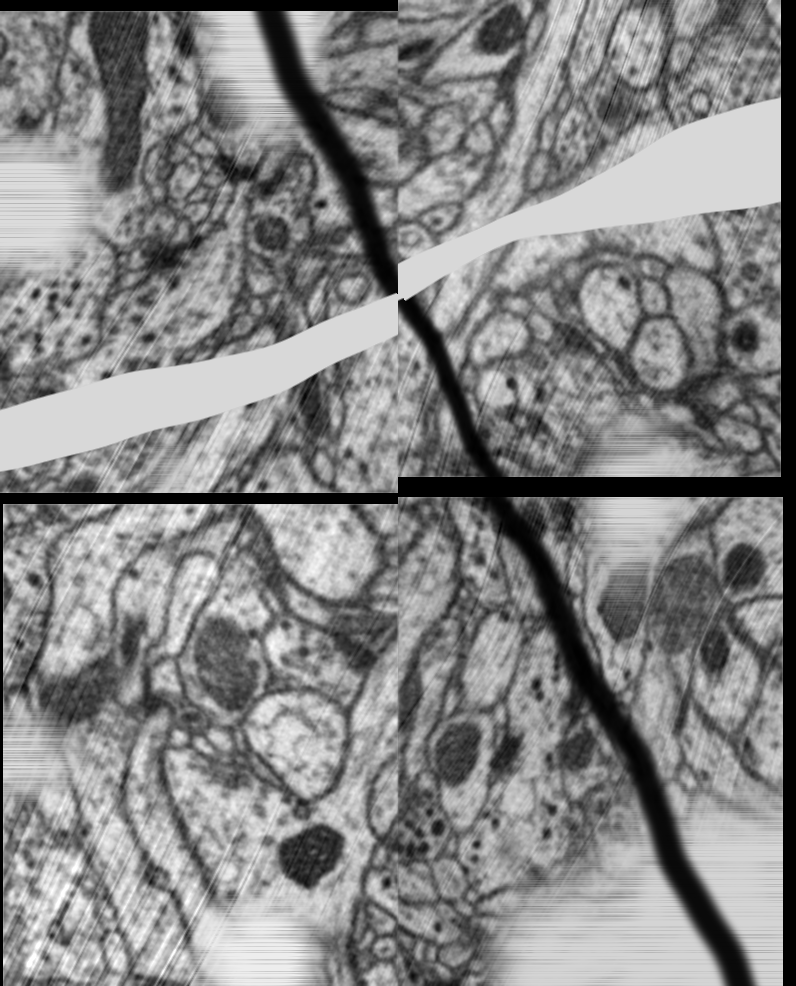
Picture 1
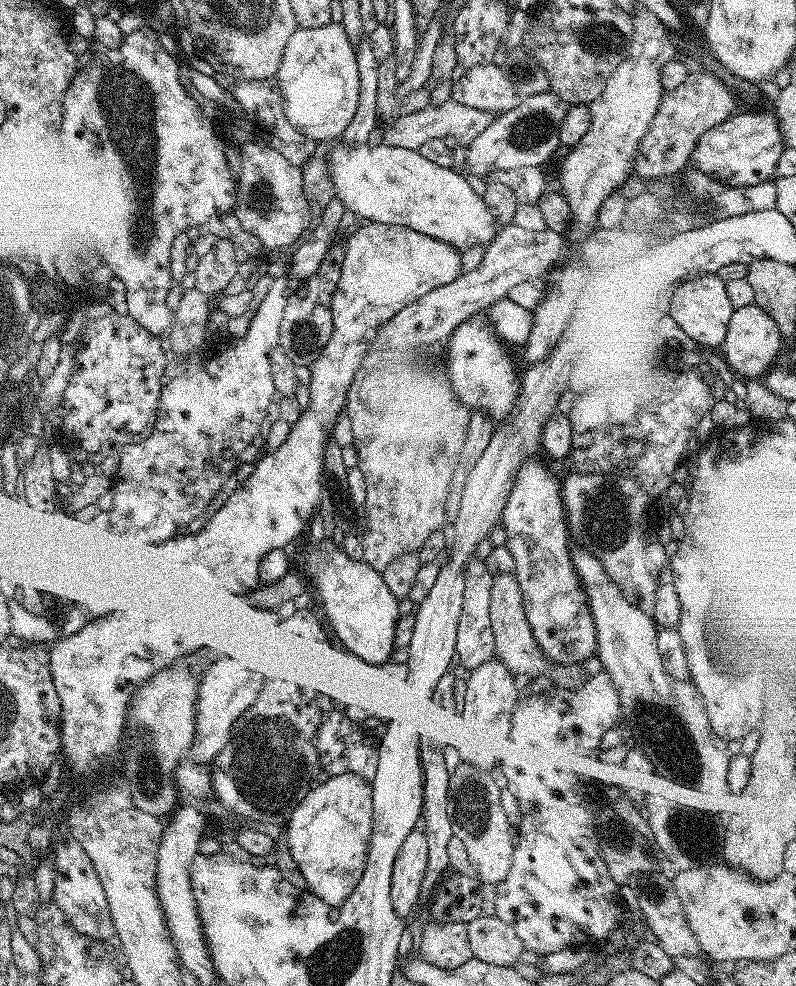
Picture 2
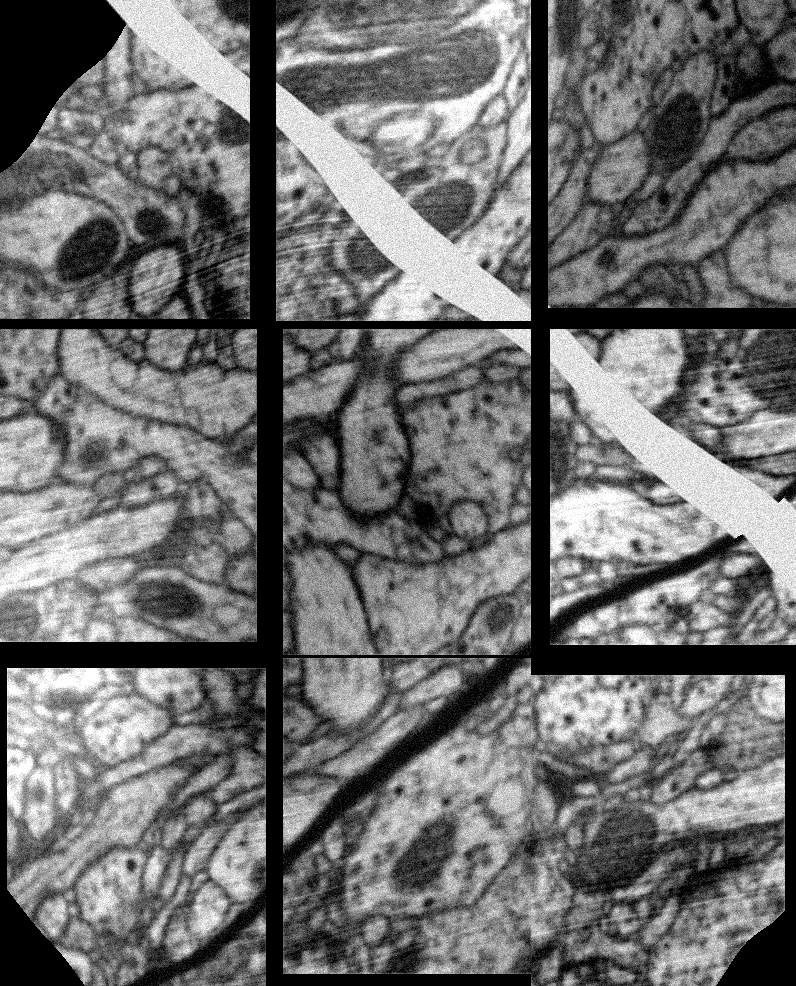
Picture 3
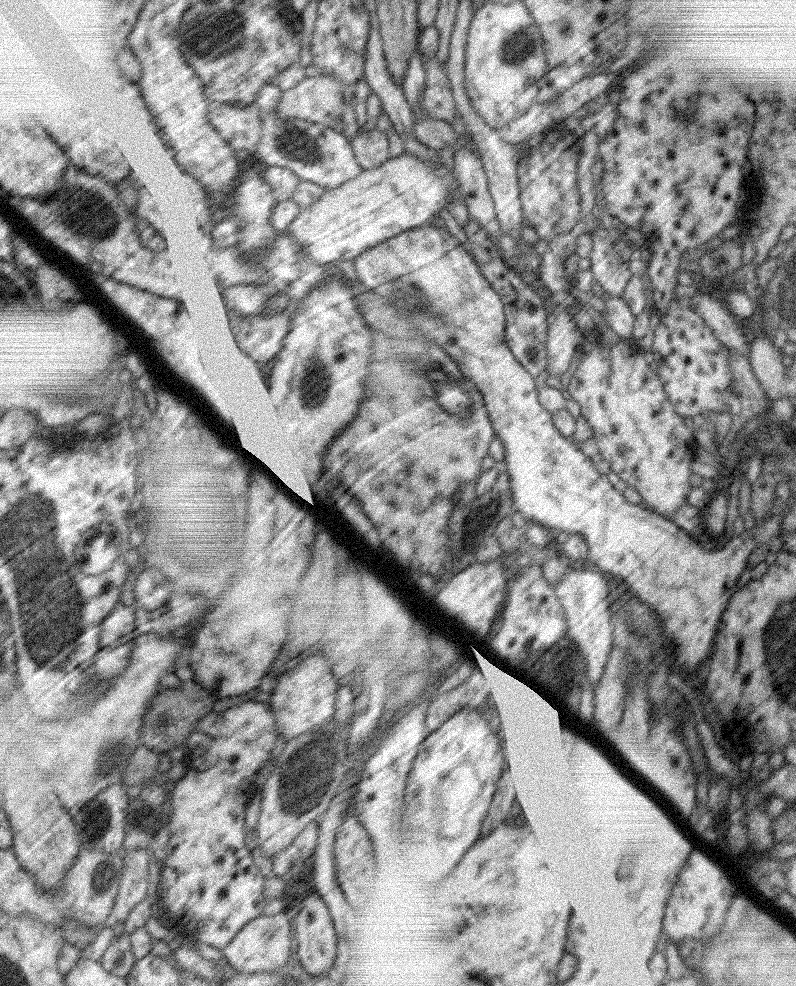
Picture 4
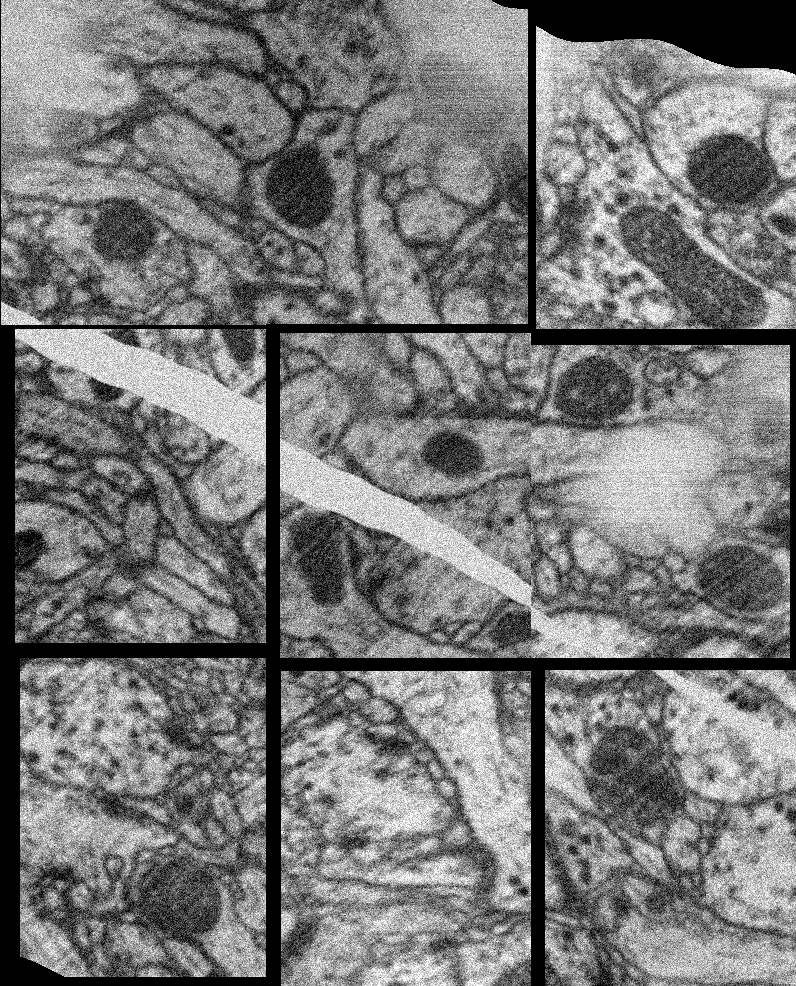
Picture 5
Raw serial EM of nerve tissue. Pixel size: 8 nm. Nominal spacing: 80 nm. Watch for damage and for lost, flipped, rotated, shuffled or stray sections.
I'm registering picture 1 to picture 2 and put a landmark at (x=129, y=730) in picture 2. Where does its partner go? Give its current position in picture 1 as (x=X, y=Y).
(x=116, y=618)

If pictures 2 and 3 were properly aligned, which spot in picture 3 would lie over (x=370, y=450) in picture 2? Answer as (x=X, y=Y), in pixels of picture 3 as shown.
(x=504, y=486)

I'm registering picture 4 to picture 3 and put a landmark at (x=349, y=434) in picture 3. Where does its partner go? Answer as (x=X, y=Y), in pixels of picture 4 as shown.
(x=293, y=367)

